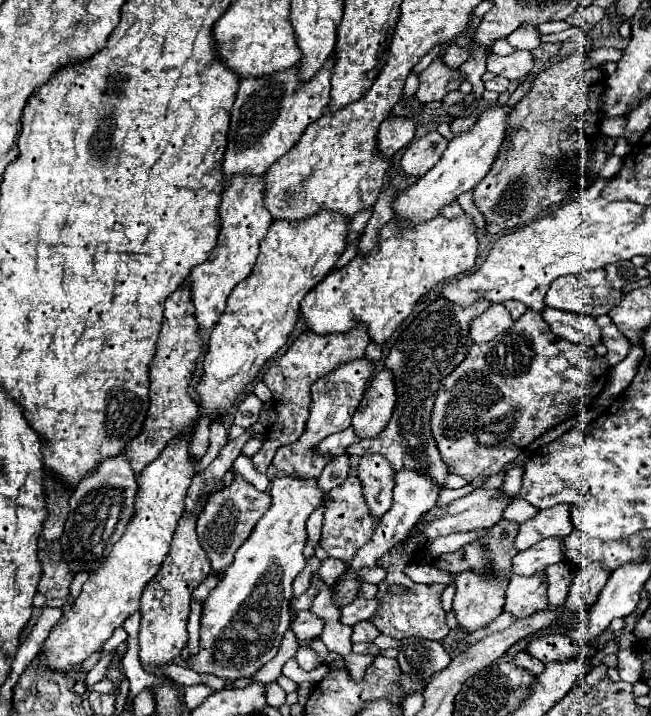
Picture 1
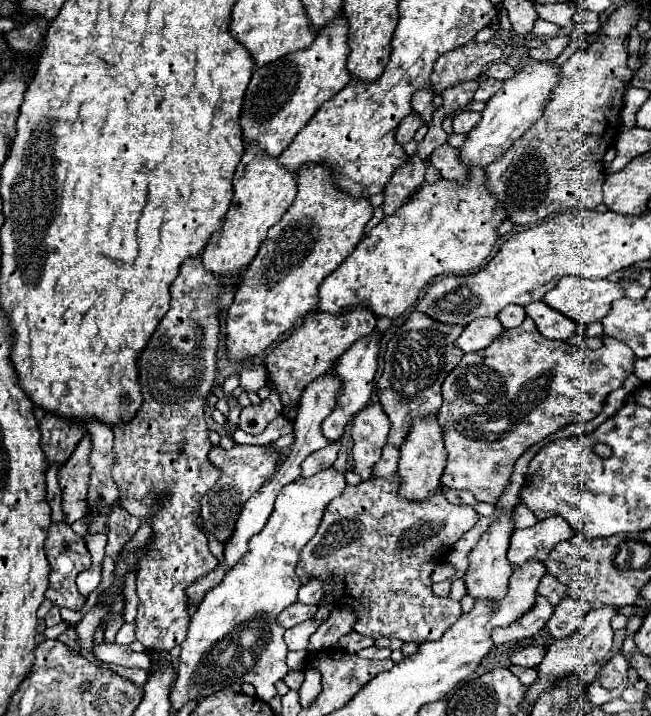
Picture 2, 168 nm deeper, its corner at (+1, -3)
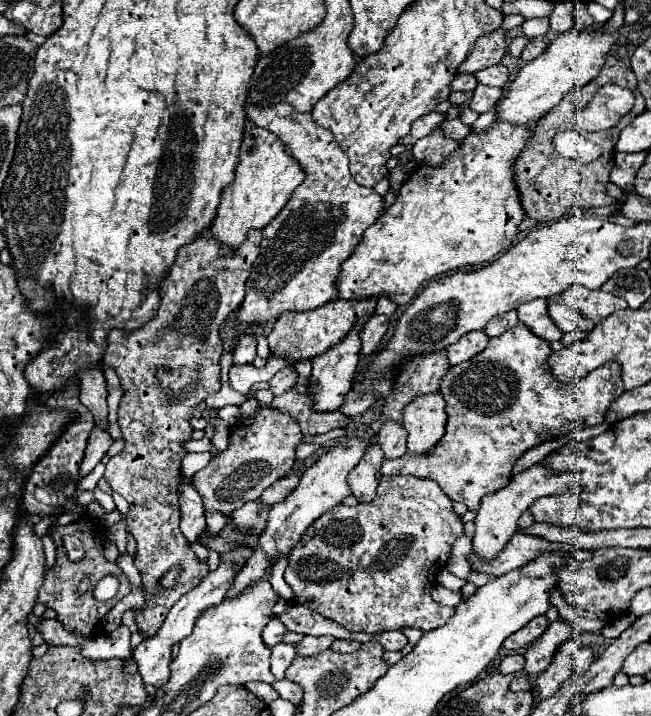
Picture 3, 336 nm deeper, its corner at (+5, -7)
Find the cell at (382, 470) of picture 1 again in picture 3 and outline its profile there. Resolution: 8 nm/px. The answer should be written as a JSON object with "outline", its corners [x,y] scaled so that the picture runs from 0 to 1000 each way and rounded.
{"outline":[[[593,588],[581,602],[581,622],[593,641],[608,641],[624,633],[624,599],[614,588]]]}

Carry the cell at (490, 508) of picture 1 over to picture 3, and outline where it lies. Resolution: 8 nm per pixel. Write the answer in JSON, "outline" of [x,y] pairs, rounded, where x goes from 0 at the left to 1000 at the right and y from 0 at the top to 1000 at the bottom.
{"outline":[[[630,663],[587,666],[571,703],[550,703],[547,708],[516,705],[467,742],[461,756],[445,767],[436,809],[452,825],[452,842],[473,848],[538,881],[587,884],[611,876],[664,881],[688,870],[697,859],[697,848],[664,839],[661,823],[670,817],[670,800],[688,786],[694,758],[710,747],[710,739],[710,728],[697,716],[694,700],[670,675]]]}

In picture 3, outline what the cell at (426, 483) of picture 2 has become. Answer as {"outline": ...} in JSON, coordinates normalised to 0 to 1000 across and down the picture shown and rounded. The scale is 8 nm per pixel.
{"outline":[[[670,549],[645,552],[618,574],[618,591],[627,602],[627,630],[648,633],[661,630],[676,610],[682,608],[685,596],[685,560]]]}

